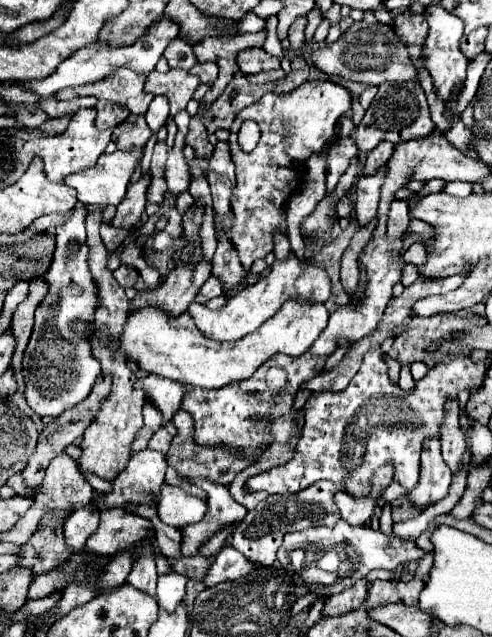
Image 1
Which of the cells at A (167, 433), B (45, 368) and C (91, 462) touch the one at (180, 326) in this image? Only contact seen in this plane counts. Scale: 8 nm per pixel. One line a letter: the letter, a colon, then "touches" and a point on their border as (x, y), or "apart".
A: apart
B: touches (75, 332)
C: touches (108, 348)

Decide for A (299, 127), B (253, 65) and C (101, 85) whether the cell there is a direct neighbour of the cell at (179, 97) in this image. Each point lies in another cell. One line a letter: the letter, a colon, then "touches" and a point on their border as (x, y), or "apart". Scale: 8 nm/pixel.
A: apart
B: apart
C: touches (144, 88)

